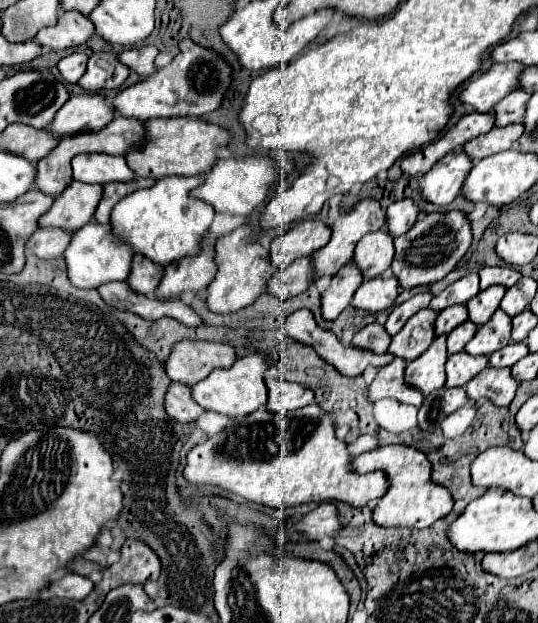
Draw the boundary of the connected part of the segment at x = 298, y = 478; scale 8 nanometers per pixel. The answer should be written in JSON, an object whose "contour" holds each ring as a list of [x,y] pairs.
{"contour":[[[319,404],[305,406],[291,414],[273,414],[267,410],[255,410],[253,414],[243,416],[235,424],[229,424],[223,432],[199,442],[187,454],[187,466],[183,476],[193,484],[217,484],[223,486],[251,502],[259,502],[271,508],[295,506],[303,502],[327,502],[327,500],[343,500],[351,506],[365,506],[371,500],[379,500],[387,490],[387,476],[383,472],[357,474],[351,472],[351,454],[347,450],[347,442],[339,440],[335,434],[333,420],[323,412]]]}

